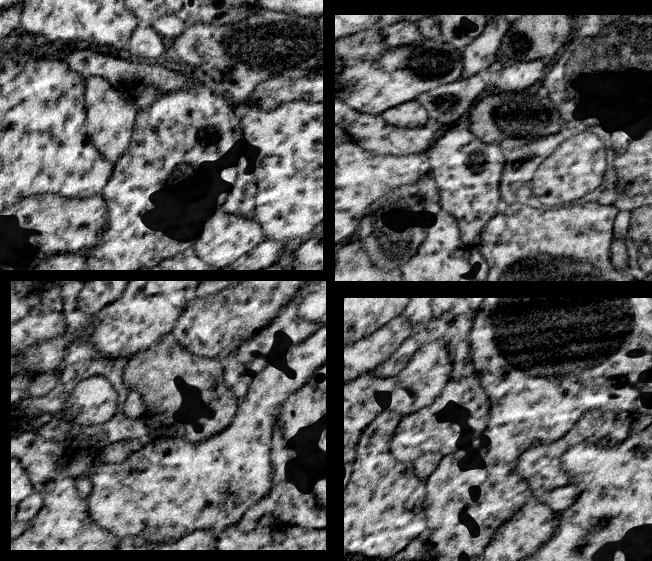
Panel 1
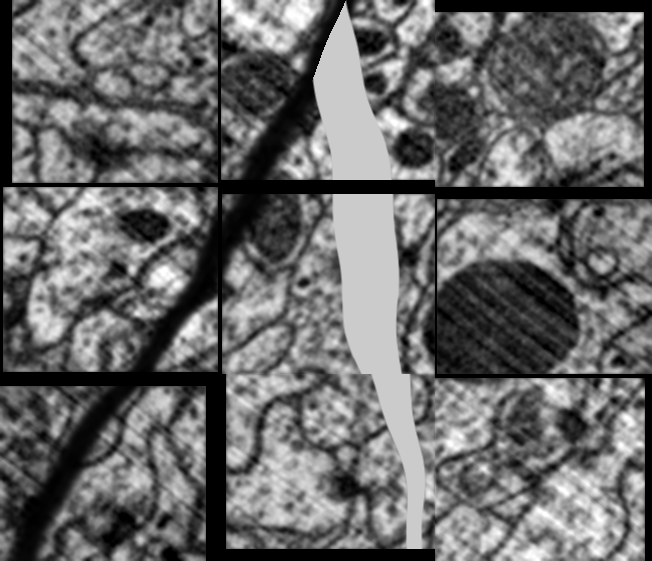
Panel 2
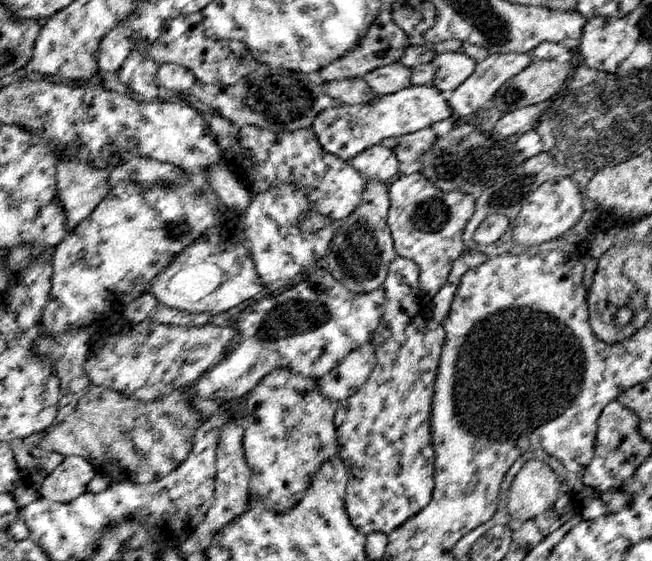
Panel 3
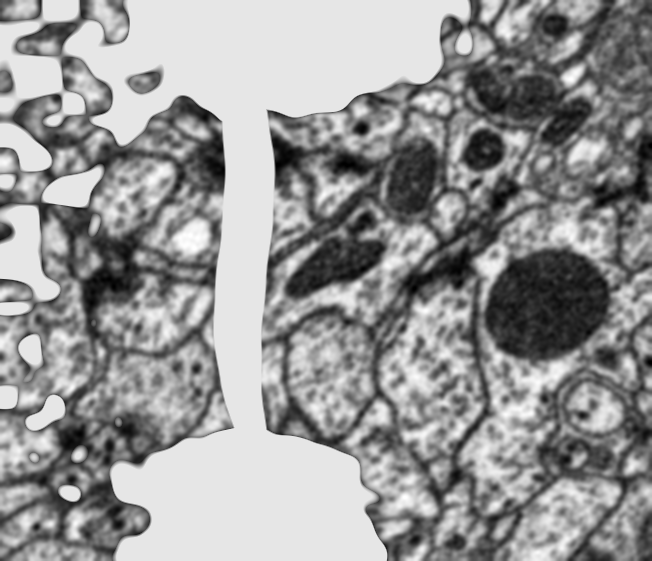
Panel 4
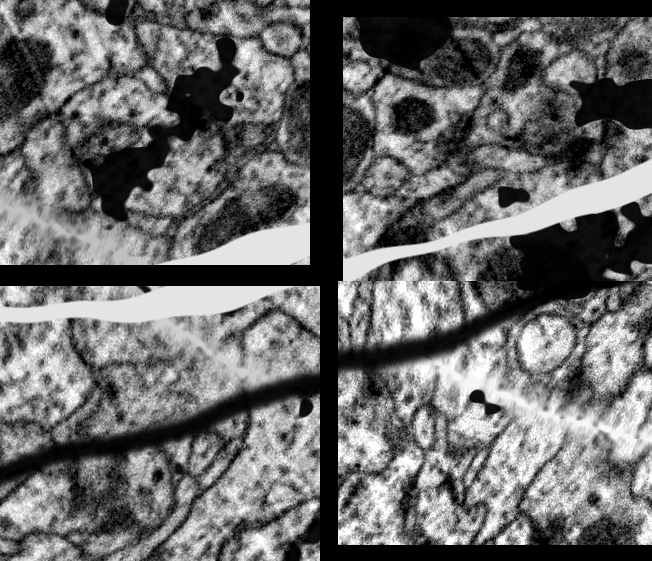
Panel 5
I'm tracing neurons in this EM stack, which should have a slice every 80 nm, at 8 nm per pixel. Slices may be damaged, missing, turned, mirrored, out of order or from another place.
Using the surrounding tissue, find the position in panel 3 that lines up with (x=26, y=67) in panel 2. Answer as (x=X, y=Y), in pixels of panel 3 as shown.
(x=60, y=65)

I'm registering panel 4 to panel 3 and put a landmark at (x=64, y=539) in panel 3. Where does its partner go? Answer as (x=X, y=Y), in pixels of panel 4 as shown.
(x=102, y=505)

